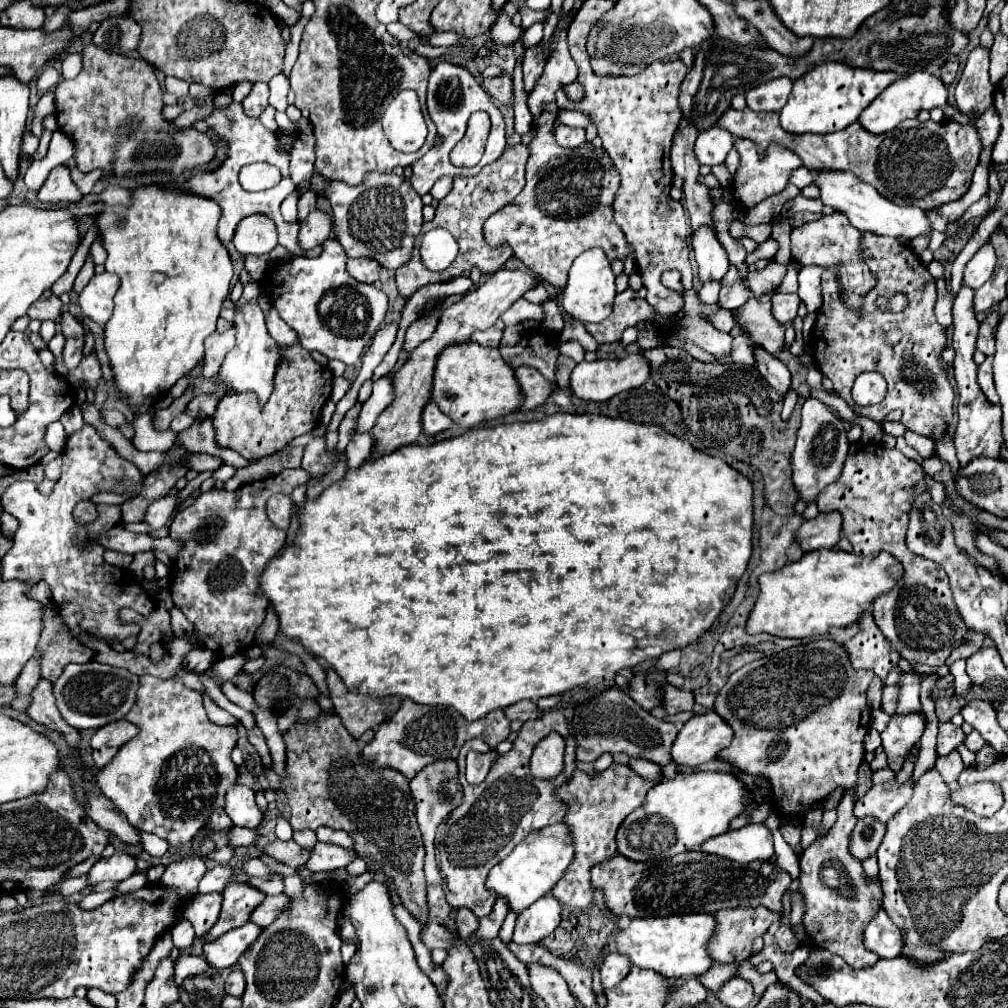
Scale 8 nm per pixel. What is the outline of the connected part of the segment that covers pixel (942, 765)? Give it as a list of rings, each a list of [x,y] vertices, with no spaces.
[[[952,750],[952,754],[948,754],[950,758],[938,758],[936,760],[936,770],[942,774],[942,778],[946,782],[956,782],[958,774],[964,770],[964,764],[962,764],[962,758],[960,758],[958,750]]]

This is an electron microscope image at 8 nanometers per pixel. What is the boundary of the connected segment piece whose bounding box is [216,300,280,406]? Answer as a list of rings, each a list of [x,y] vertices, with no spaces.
[[[250,302],[246,306],[236,308],[236,338],[238,338],[238,346],[234,350],[230,350],[224,358],[224,364],[218,372],[216,378],[216,386],[224,386],[228,392],[254,392],[258,396],[260,406],[266,404],[266,400],[270,398],[272,390],[274,390],[274,376],[276,376],[276,368],[278,368],[278,356],[280,356],[280,346],[278,342],[268,334],[266,324],[264,324],[264,314],[258,306],[258,302]]]

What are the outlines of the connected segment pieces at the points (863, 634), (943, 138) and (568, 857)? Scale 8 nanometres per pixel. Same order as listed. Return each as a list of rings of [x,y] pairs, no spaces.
[[[870,612],[860,618],[860,626],[862,630],[852,640],[844,642],[850,662],[856,668],[868,668],[876,672],[876,676],[882,678],[882,674],[888,674],[898,664],[900,654],[896,654],[896,650],[892,650],[888,640],[880,634]]]
[[[730,108],[728,114],[724,114],[724,118],[720,118],[718,126],[722,126],[724,130],[730,130],[730,134],[736,136],[736,138],[750,138],[752,142],[756,142],[760,154],[766,150],[768,144],[780,142],[782,146],[788,146],[794,154],[798,154],[802,158],[804,166],[808,166],[810,170],[812,168],[852,170],[858,178],[872,184],[890,202],[912,204],[912,206],[918,206],[922,210],[930,210],[930,208],[936,208],[940,204],[960,200],[966,194],[970,182],[972,182],[972,174],[974,174],[974,168],[978,164],[978,156],[980,156],[980,150],[982,150],[978,130],[974,126],[962,126],[954,120],[942,120],[942,122],[904,120],[898,128],[884,132],[884,134],[870,134],[868,130],[862,128],[860,122],[854,122],[854,124],[850,124],[848,128],[844,128],[836,134],[824,134],[822,136],[822,134],[788,134],[786,130],[780,128],[778,112],[754,112],[750,108],[744,108],[744,110],[732,110]]]
[[[558,822],[528,834],[528,838],[524,838],[502,862],[498,862],[490,870],[486,886],[492,888],[498,896],[504,896],[512,910],[522,912],[556,886],[556,882],[564,876],[564,872],[572,864],[572,860],[574,860],[574,840],[570,836],[568,826],[564,822]]]

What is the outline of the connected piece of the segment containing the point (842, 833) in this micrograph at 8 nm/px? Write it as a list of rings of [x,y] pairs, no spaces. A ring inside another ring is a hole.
[[[854,784],[852,788],[848,788],[836,808],[838,812],[838,820],[836,824],[832,826],[832,830],[824,836],[820,836],[816,842],[812,842],[804,852],[802,852],[802,860],[800,860],[800,866],[802,866],[802,874],[800,874],[800,886],[798,886],[798,892],[802,894],[804,898],[804,918],[802,918],[802,924],[806,928],[806,934],[808,934],[808,942],[816,948],[824,948],[824,950],[830,950],[832,954],[840,954],[848,966],[852,966],[854,970],[860,970],[860,968],[868,968],[868,966],[874,966],[880,956],[870,952],[866,946],[864,946],[864,928],[870,924],[870,920],[878,914],[878,910],[882,908],[882,888],[880,888],[880,882],[878,880],[870,880],[866,874],[864,874],[864,868],[862,868],[862,862],[858,858],[854,858],[850,854],[850,838],[852,838],[852,830],[856,826],[856,818],[852,814],[852,806],[854,806],[854,798],[856,798],[856,788],[858,784]]]

